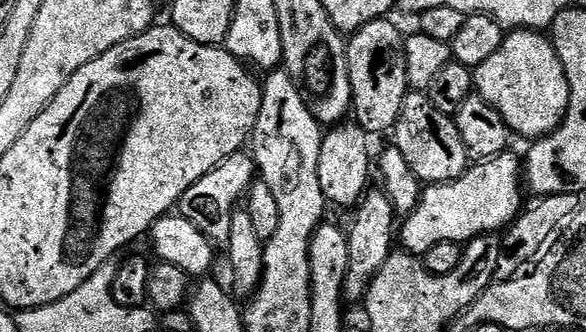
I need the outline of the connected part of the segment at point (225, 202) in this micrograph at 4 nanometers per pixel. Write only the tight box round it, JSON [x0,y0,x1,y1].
[177,151,256,246]

